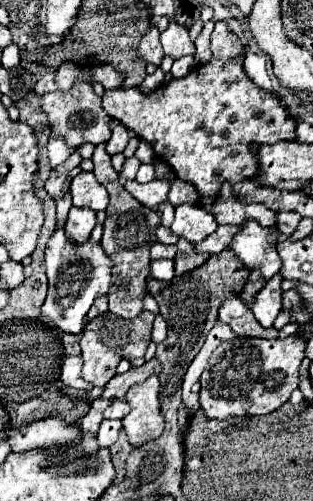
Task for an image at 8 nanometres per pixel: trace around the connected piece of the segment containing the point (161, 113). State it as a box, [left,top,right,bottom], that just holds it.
[103,21,297,211]

